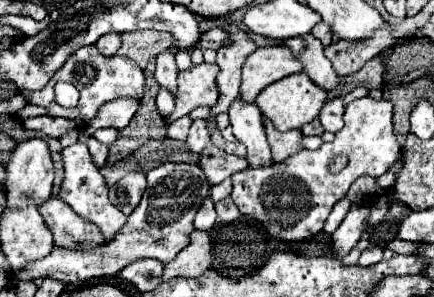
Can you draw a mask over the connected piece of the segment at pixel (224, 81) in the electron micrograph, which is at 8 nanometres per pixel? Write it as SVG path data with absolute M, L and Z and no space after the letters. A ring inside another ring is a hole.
M229 23L227 31L233 37L233 45L229 45L229 49L219 49L217 51L217 65L219 65L217 87L219 87L219 99L217 99L217 105L211 107L209 117L205 119L209 131L213 131L217 127L215 117L219 113L229 111L229 105L233 103L233 97L239 97L243 63L257 49L255 43L247 37L247 33L239 31L237 25Z

